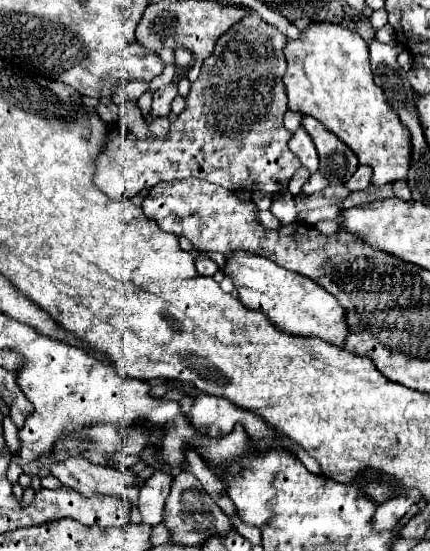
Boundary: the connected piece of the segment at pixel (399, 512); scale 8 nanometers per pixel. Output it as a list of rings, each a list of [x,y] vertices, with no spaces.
[[[393,497],[389,501],[385,501],[385,505],[381,505],[375,513],[375,529],[377,531],[387,531],[391,529],[403,515],[409,513],[412,505],[405,505],[401,501],[401,497]]]

